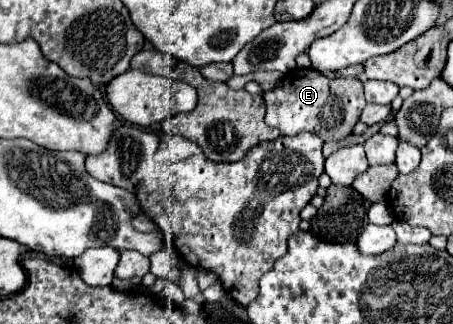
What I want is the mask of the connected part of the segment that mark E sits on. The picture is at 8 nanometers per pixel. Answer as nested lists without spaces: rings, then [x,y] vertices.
[[[314,69],[290,71],[276,89],[262,93],[262,99],[266,105],[266,125],[280,129],[282,135],[298,135],[300,131],[308,131],[318,135],[322,141],[338,141],[348,137],[366,105],[360,79],[346,77],[330,81]]]

